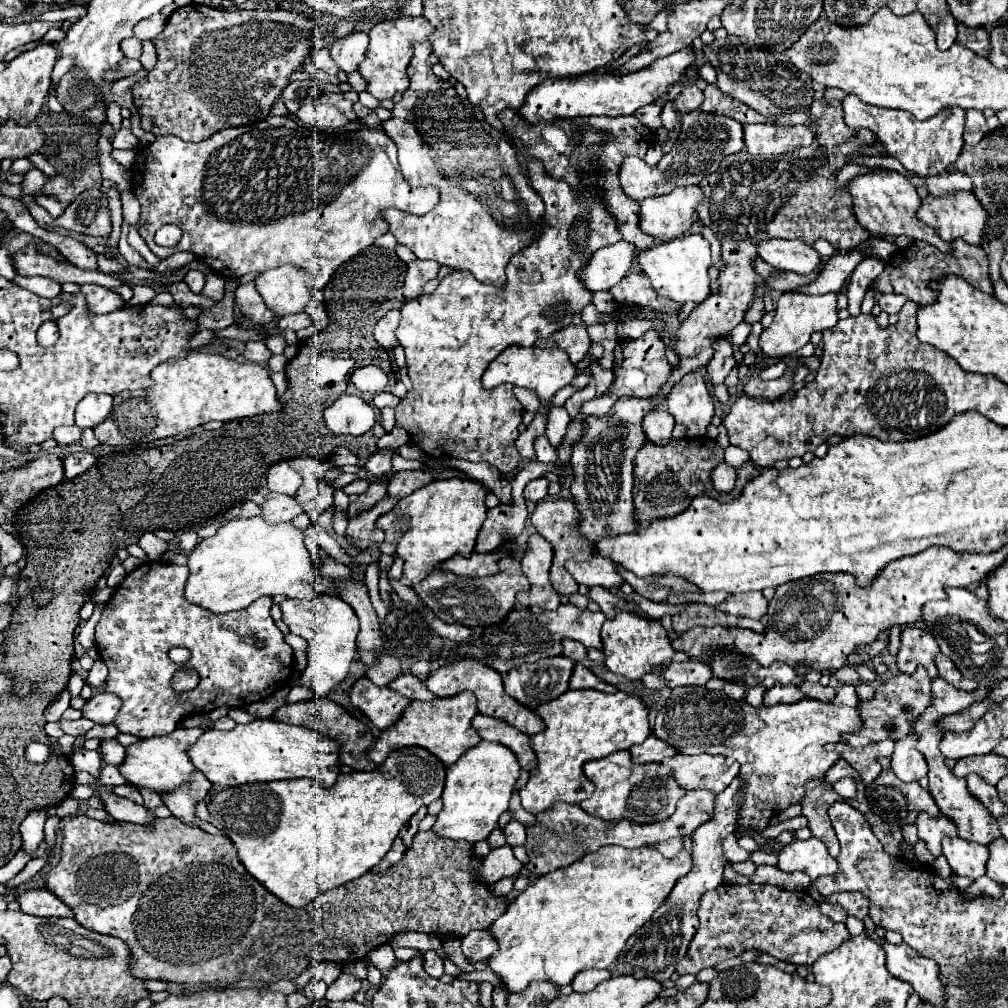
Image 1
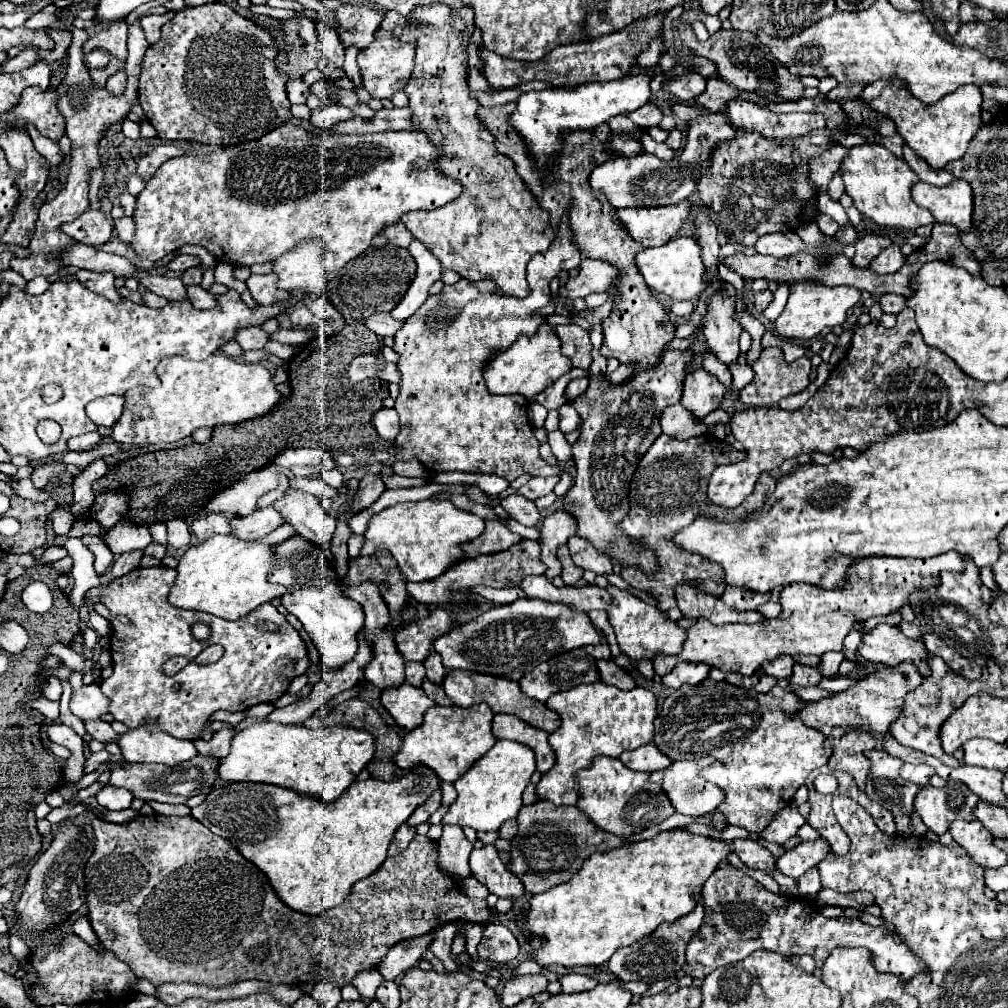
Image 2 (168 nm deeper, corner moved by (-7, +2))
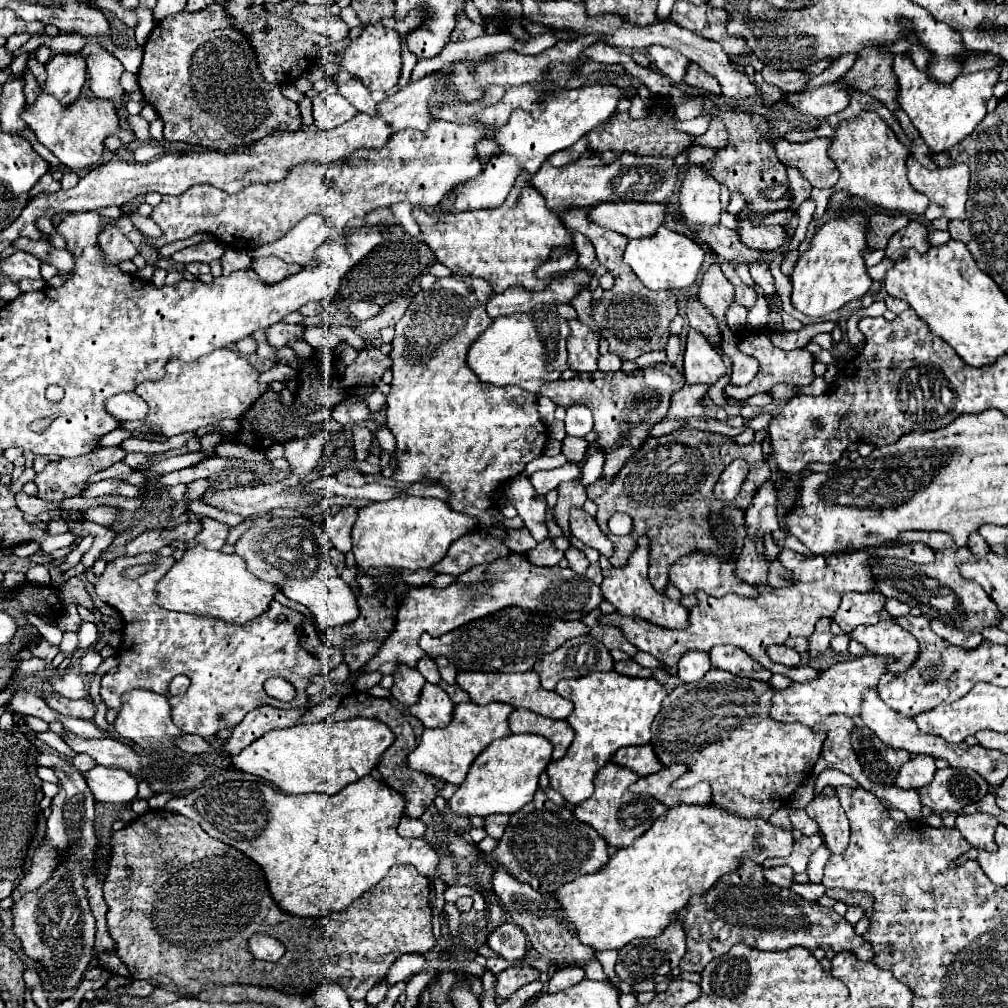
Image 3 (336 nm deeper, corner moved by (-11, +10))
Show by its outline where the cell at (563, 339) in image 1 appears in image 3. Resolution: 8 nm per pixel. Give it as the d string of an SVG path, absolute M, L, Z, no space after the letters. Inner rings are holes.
M572 320L568 336L568 366L570 370L596 372L598 370L598 336L580 320Z

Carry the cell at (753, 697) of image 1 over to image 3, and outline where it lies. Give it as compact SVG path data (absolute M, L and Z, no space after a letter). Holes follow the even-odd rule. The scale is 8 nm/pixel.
M732 644L714 646L708 654L712 660L712 666L718 670L726 670L726 672L746 676L746 678L754 678L754 680L762 680L762 682L768 682L772 676L770 670L762 668L760 662L756 662L744 650L732 646Z

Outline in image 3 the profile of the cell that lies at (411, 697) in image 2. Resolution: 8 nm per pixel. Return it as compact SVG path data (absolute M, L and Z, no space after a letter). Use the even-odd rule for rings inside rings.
M426 682L418 704L410 706L408 710L418 720L422 720L426 728L444 728L444 726L448 726L452 722L454 704L438 684Z

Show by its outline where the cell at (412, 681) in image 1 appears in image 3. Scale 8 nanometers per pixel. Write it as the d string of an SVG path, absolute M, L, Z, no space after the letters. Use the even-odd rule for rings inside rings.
M442 682L440 686L448 692L448 696L452 698L452 702L454 702L454 704L460 704L460 702L468 702L468 700L470 700L468 692L466 692L466 690L462 690L460 686L450 686L450 684L446 684L446 682Z

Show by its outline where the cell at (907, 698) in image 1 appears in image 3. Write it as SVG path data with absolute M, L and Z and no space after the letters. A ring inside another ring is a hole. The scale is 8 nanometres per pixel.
M860 656L822 670L814 680L790 684L786 690L778 690L772 696L770 718L776 722L800 722L804 726L814 726L830 714L846 714L856 718L860 714L860 694L868 690L868 686L876 688L880 674L886 672L886 664L890 662L892 658L884 656Z

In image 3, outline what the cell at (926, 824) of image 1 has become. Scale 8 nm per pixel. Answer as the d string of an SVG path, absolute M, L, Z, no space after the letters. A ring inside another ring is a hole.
M936 770L934 780L920 788L920 800L932 812L962 812L964 806L980 802L990 792L988 782L974 770Z

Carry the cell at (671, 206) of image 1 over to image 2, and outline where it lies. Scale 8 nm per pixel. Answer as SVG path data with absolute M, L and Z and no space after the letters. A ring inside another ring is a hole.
M680 200L672 206L654 208L620 208L618 218L626 224L628 232L642 246L662 246L676 238L690 214L692 202Z

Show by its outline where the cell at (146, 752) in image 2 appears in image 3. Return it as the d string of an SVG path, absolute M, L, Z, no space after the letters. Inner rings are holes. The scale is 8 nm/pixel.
M130 690L122 696L122 704L118 708L118 718L114 720L114 728L120 738L144 748L144 750L170 750L174 748L174 738L182 732L172 726L170 720L170 706L162 694L148 692L148 690Z

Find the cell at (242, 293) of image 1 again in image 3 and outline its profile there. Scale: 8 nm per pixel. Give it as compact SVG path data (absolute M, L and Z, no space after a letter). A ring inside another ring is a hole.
M268 256L268 258L258 258L254 260L252 268L256 270L256 274L260 276L262 282L282 282L284 278L296 274L302 270L302 266L298 264L290 264L290 262L284 262L282 258L276 258L276 256Z

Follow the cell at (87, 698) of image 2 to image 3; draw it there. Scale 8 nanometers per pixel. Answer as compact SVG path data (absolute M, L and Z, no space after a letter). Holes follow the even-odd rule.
M70 668L66 674L62 674L60 678L56 676L48 676L46 682L54 688L54 692L66 696L66 698L88 698L88 688L86 688L86 682L84 678L74 670Z

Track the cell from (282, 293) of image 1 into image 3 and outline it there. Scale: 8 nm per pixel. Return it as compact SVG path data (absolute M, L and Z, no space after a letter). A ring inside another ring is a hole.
M310 214L302 218L288 234L284 234L278 242L258 246L248 254L252 258L264 258L266 254L274 254L284 258L286 262L296 262L300 266L308 266L314 262L316 250L330 238L324 218L318 214Z

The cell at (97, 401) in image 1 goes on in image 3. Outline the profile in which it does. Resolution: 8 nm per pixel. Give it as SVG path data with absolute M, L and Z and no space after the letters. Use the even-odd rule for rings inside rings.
M124 392L124 394L108 398L106 410L120 422L122 420L144 420L148 414L146 402L136 392Z

